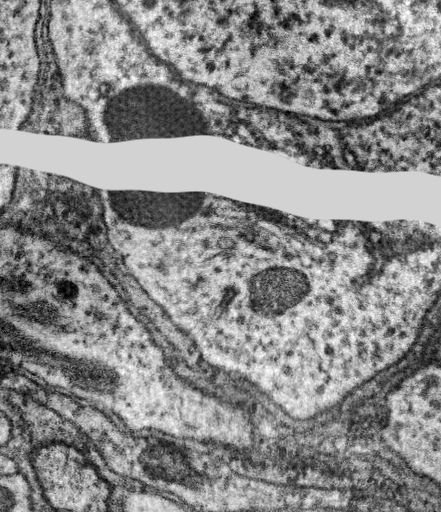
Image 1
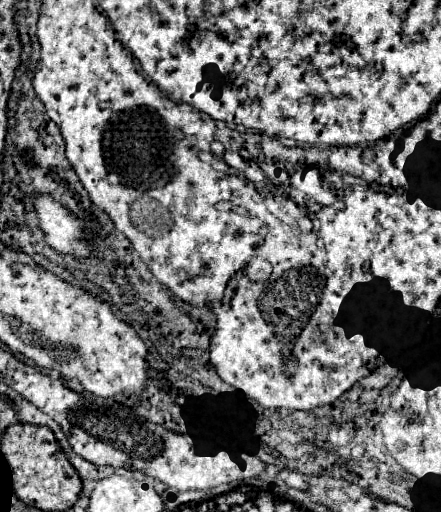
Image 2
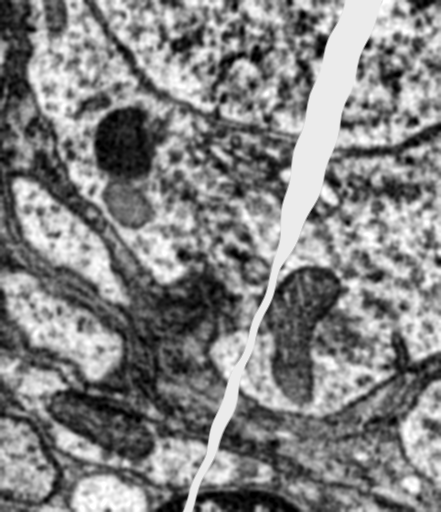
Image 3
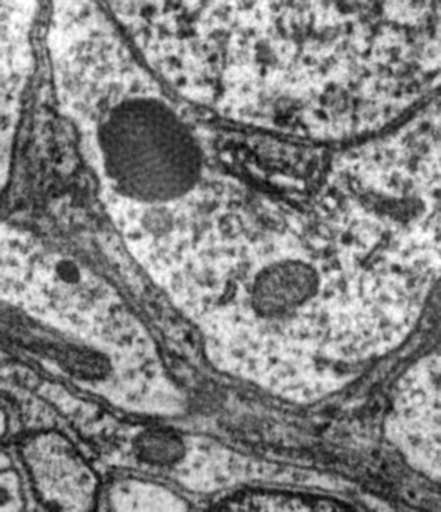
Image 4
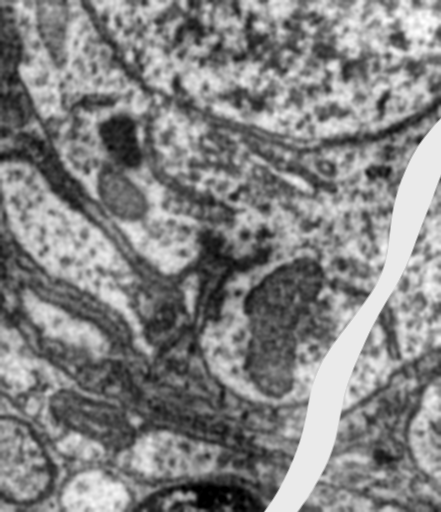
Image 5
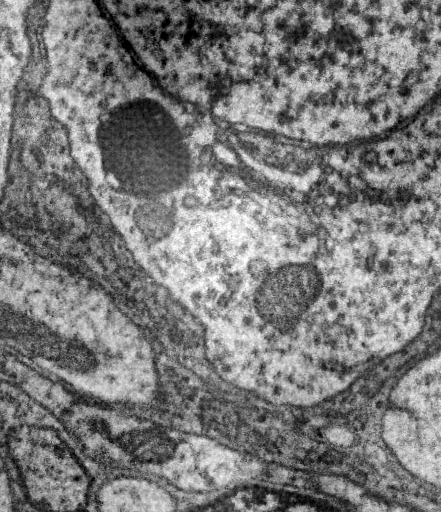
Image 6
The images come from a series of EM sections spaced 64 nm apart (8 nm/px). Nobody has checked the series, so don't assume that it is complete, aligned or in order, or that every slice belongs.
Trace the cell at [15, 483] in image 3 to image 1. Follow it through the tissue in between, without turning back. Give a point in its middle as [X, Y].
[74, 488]

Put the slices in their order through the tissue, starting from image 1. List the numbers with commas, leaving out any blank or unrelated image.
1, 4, 6, 2, 3, 5

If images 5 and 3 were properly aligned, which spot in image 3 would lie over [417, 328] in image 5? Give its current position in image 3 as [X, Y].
[430, 333]

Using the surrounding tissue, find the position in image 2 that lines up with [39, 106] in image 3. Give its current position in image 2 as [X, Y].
[43, 108]

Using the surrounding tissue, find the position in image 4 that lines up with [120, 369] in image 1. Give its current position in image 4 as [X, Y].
[121, 358]

